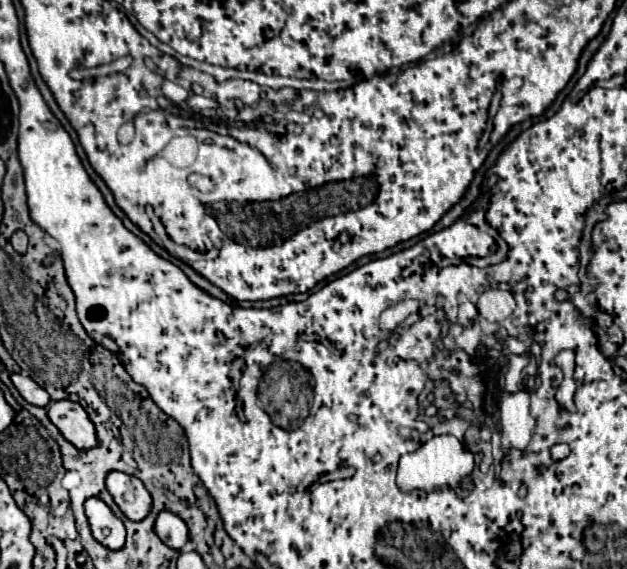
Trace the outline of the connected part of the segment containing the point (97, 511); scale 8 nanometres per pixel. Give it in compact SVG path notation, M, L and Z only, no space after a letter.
M94 497L88 499L84 507L94 539L112 551L122 549L126 543L126 529L122 521L110 511L110 507Z

